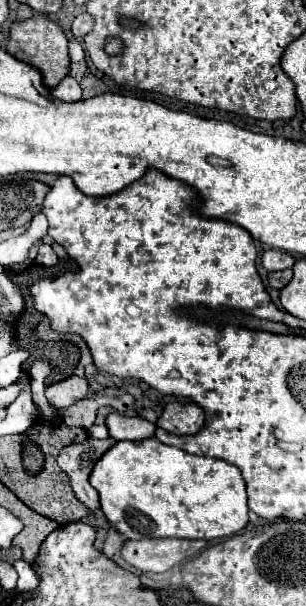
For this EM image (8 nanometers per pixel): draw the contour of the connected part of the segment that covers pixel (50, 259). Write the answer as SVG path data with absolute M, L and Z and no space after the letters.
M43 242L39 244L35 264L39 264L39 266L55 266L57 264L57 254L53 252L53 248L49 244L43 244Z

